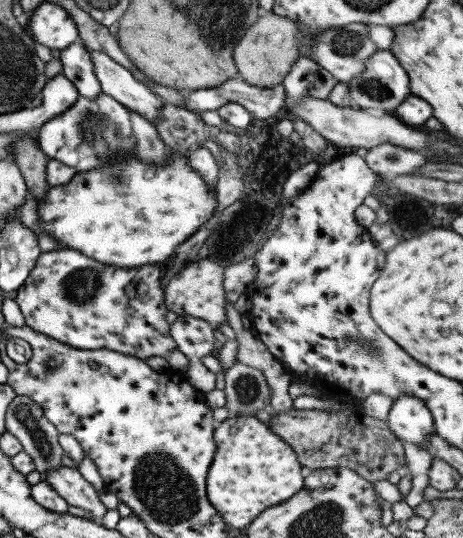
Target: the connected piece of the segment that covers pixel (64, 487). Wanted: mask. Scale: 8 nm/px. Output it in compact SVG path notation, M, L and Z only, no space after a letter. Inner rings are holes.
M58 465L45 472L45 476L41 478L45 481L60 498L66 501L70 506L77 506L90 512L90 518L103 516L106 508L100 502L99 492L94 490L92 486L81 478L76 466L67 468Z

